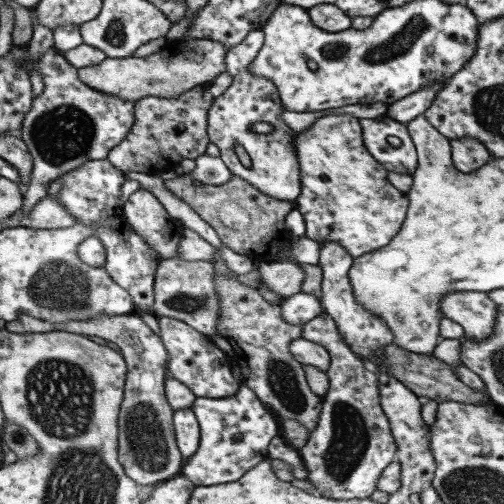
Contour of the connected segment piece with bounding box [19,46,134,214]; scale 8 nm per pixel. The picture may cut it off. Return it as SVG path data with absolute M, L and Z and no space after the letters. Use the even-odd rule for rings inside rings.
M54 46L38 56L34 69L41 77L43 90L33 98L20 124L19 137L32 158L31 176L19 210L23 214L28 214L46 196L46 184L55 177L88 160L105 159L111 148L123 140L134 121L133 103L87 87L78 79L76 68Z

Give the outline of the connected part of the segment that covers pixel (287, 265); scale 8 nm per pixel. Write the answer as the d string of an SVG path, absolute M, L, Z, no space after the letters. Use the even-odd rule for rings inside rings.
M289 260L258 264L260 279L264 285L283 298L300 291L304 277L303 269Z

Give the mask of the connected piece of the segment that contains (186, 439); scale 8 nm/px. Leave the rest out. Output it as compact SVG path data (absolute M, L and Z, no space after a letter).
M190 408L174 410L172 414L174 440L184 464L195 455L198 446L198 424Z

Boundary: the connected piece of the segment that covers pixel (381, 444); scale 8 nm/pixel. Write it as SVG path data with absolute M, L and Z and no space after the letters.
M327 314L317 315L302 324L300 340L320 344L327 349L330 365L325 373L328 378L326 393L321 397L322 407L317 424L305 442L303 449L297 450L299 458L307 472L306 481L311 482L321 497L334 500L352 500L368 498L376 489L375 483L381 472L395 460L397 445L391 435L387 417L380 407L377 390L377 375L361 358L356 357L338 335L334 320Z

